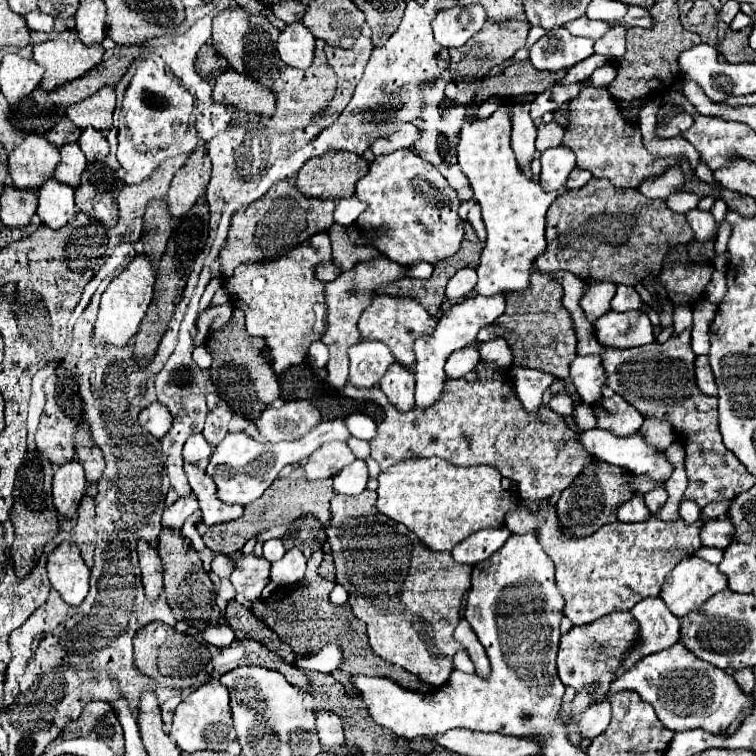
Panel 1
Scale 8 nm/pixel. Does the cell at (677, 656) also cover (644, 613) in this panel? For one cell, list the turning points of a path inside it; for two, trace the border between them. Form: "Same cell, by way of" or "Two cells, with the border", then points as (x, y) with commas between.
Two cells, with the border (644, 658), (646, 658), (647, 655), (658, 654), (659, 651), (667, 650), (669, 647), (675, 646), (675, 643), (678, 643), (680, 640)

